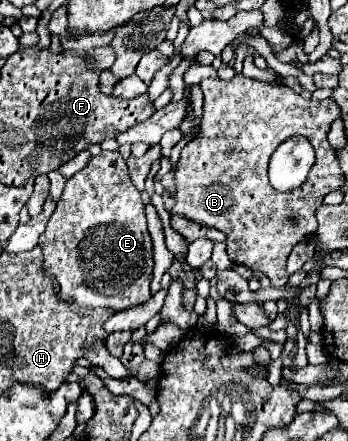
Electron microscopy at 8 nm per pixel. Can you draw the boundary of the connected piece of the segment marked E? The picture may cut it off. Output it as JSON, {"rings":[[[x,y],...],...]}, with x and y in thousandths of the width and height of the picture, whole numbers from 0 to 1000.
{"rings":[[[290,345],[284,354],[267,354],[250,381],[193,408],[152,499],[141,499],[112,553],[129,580],[129,617],[164,630],[175,649],[170,671],[181,680],[216,680],[210,703],[221,707],[244,694],[319,694],[330,703],[365,703],[434,676],[428,639],[440,626],[440,576],[434,535],[417,503],[417,463],[399,431],[376,413],[365,372],[342,345]]]}

